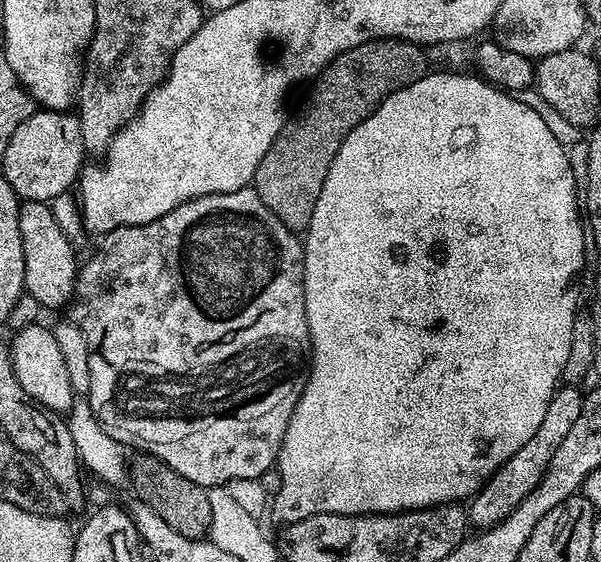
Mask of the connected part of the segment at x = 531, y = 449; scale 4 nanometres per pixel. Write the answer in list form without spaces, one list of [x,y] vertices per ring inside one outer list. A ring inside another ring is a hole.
[[[564,383],[557,388],[556,394],[550,399],[550,407],[546,407],[546,415],[542,415],[542,427],[538,427],[530,443],[514,451],[514,455],[510,455],[510,459],[506,459],[506,463],[502,463],[496,474],[471,498],[469,505],[472,506],[467,506],[466,512],[469,522],[477,530],[493,529],[518,507],[518,503],[522,503],[522,499],[526,499],[526,495],[530,495],[530,491],[534,491],[534,487],[538,487],[542,475],[546,475],[546,467],[550,467],[550,459],[554,459],[554,451],[562,447],[562,439],[570,435],[574,422],[582,412],[584,393],[576,389],[579,388],[572,383]]]

